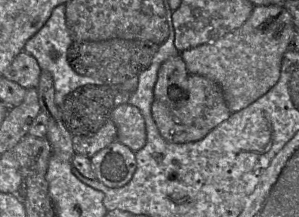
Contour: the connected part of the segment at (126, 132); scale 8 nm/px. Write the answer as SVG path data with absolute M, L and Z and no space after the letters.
M122 103L112 112L117 127L117 140L133 152L142 149L147 141L146 124L141 111L133 105Z

